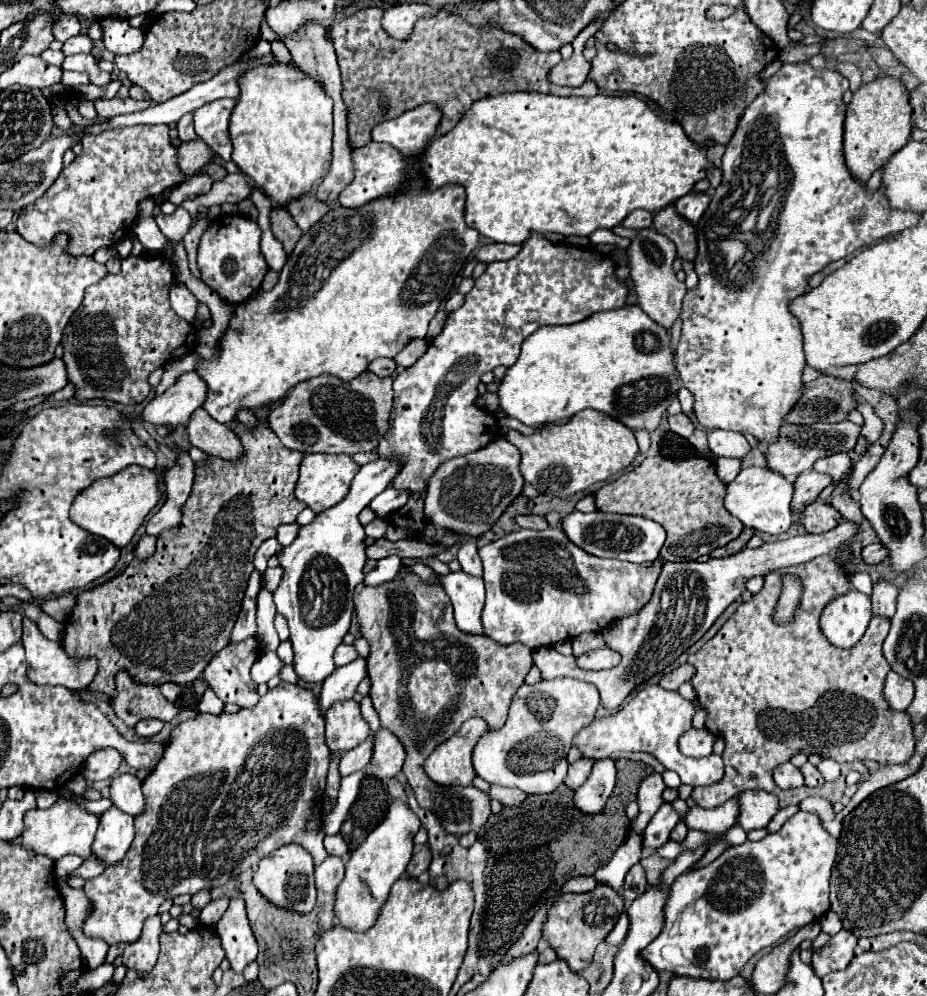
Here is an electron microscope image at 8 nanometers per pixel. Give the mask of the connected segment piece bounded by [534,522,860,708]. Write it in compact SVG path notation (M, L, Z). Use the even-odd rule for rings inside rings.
M840 522L836 528L822 534L804 534L788 540L764 542L758 548L744 548L724 558L710 558L708 562L666 562L656 582L652 600L634 616L622 618L608 630L606 642L612 650L620 652L622 662L616 668L588 672L578 668L574 656L562 656L554 648L534 650L534 664L538 666L542 680L554 680L558 676L590 682L598 688L600 700L606 708L620 708L624 698L634 686L646 682L656 672L664 672L688 646L704 636L714 620L746 590L746 580L752 576L766 576L768 572L804 564L822 554L832 554L842 544L848 544L860 528L852 522Z

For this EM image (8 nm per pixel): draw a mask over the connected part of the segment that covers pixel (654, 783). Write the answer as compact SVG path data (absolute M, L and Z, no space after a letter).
M650 774L642 780L640 788L638 788L638 814L632 820L632 830L642 836L646 824L650 822L650 818L656 814L656 810L662 806L662 790L664 790L664 782L660 774Z

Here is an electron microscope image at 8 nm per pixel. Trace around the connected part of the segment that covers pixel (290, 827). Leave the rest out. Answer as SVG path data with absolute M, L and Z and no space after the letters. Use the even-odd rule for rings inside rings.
M280 682L276 688L270 688L260 698L260 702L254 708L250 708L250 710L238 710L234 714L222 712L218 716L214 716L214 714L196 714L194 718L178 724L170 732L170 740L168 740L168 744L164 748L162 760L148 774L148 778L142 782L142 794L144 794L146 806L144 806L142 814L134 816L136 838L134 838L130 850L126 852L126 856L118 864L106 868L102 876L86 880L84 892L86 892L86 896L92 902L92 916L84 922L84 934L92 936L92 938L102 938L108 944L118 944L118 942L130 944L130 942L136 942L136 938L140 938L140 934L142 934L144 920L150 918L152 914L158 914L160 904L164 900L172 898L172 894L178 894L182 878L184 878L184 890L182 890L184 894L196 894L202 888L210 890L210 888L226 884L230 878L238 876L240 872L244 872L248 868L254 868L258 864L258 860L266 858L272 850L276 850L276 848L280 848L284 844L290 844L290 842L296 842L296 844L304 846L306 850L310 850L316 866L320 862L324 862L324 858L328 856L328 852L324 854L324 844L322 844L324 830L322 828L306 830L306 822L308 822L308 816L312 814L312 808L316 806L316 802L324 794L328 762L330 762L330 750L328 750L328 746L324 742L324 718L322 718L322 712L320 712L320 704L318 704L316 694L310 688L304 688L304 686L294 686L294 684L288 684L288 682Z

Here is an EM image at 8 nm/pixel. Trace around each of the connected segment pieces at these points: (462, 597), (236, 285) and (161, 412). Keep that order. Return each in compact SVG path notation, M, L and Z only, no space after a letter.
M414 564L408 566L423 581L435 582L444 588L452 606L456 626L472 636L482 636L484 626L480 622L484 610L484 582L482 578L472 578L464 572L452 572L448 576L440 576L429 567Z
M218 216L200 240L200 276L228 304L240 304L248 296L252 296L260 288L262 278L268 272L268 264L260 252L260 234L262 232L254 220L248 220L244 216Z
M196 372L182 374L174 386L170 386L164 394L154 396L142 412L138 414L122 414L126 422L150 422L156 426L186 426L188 418L200 402L204 402L204 382L196 378Z

